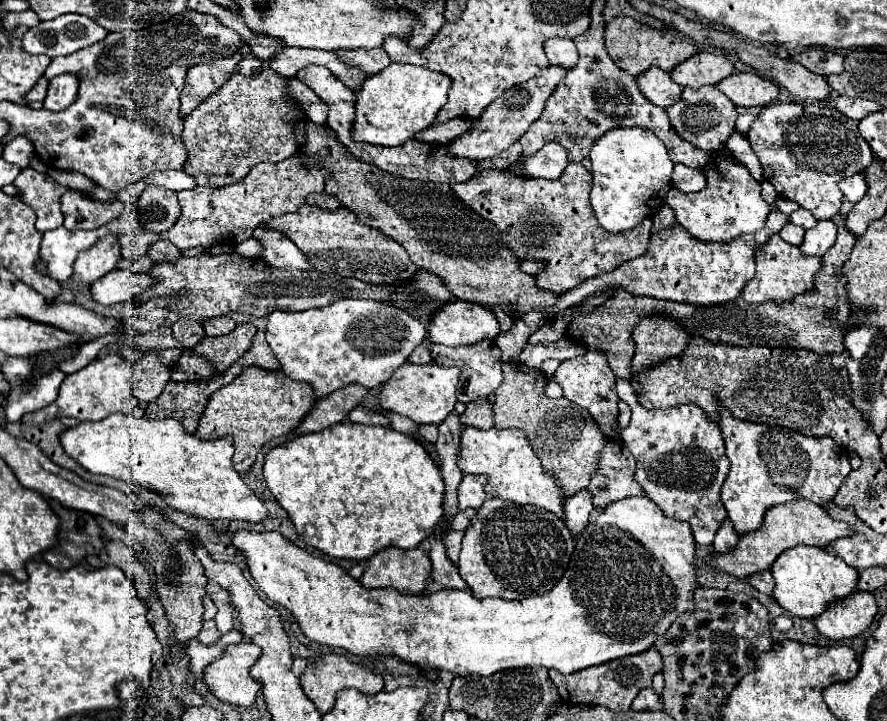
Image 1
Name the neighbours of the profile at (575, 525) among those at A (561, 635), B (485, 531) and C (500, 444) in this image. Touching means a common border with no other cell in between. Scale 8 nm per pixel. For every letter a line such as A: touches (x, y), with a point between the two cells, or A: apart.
A: touches (584, 527)
B: touches (568, 528)
C: touches (563, 508)

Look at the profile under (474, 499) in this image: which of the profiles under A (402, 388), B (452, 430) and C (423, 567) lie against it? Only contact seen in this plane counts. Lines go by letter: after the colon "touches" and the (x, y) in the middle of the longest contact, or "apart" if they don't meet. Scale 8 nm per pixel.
A: apart
B: touches (457, 492)
C: apart

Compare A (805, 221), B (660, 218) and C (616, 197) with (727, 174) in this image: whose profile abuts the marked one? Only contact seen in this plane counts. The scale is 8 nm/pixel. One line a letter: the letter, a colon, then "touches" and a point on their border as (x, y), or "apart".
A: apart
B: touches (672, 210)
C: touches (666, 194)

